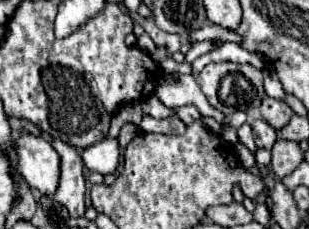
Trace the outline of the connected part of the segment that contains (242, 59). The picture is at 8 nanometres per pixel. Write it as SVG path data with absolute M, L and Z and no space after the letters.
M225 42L219 50L207 53L197 58L193 63L192 74L197 77L199 72L210 62L231 61L239 64L251 64L261 70L268 67L268 63L261 54L249 52L233 42Z

